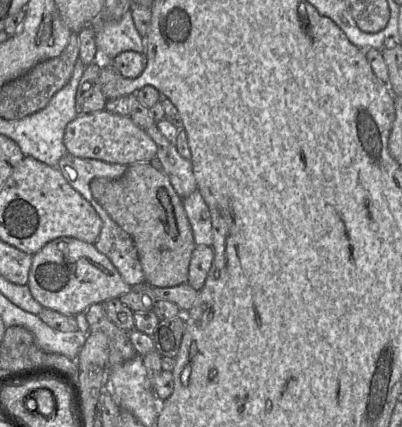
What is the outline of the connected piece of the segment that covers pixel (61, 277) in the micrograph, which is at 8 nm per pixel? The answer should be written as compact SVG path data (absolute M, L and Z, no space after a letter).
M72 237L56 238L33 254L27 285L42 307L70 316L86 312L92 304L119 298L132 288L94 244Z

